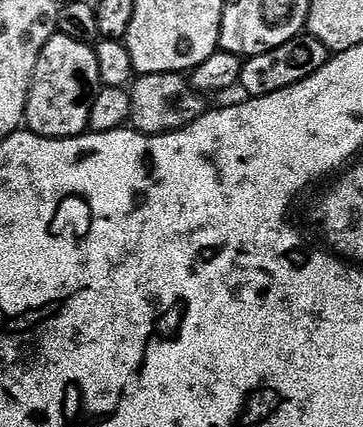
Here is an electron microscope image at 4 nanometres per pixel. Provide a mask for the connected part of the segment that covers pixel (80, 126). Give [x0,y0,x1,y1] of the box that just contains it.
[24,33,99,137]

